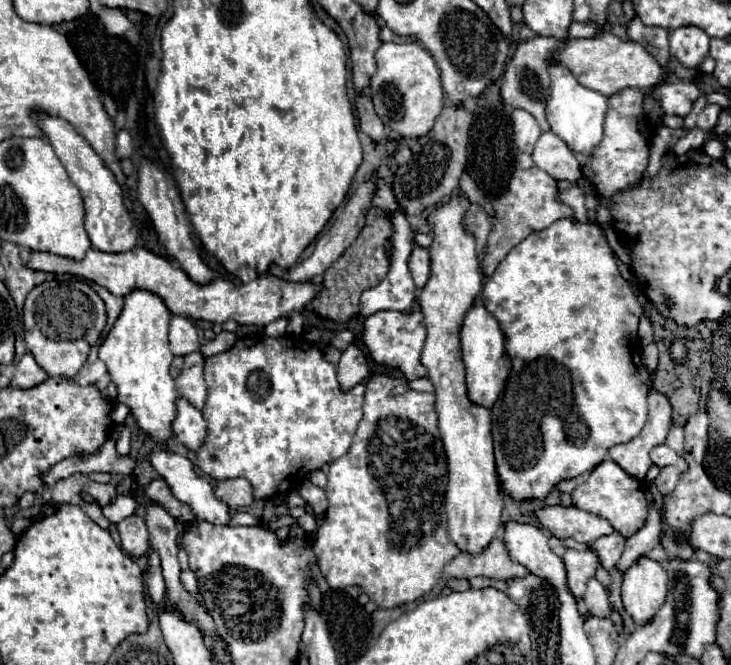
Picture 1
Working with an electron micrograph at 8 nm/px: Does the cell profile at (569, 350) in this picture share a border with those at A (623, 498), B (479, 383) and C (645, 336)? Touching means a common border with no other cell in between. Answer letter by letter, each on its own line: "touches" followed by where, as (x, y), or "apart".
A: touches (593, 468)
B: touches (504, 348)
C: touches (637, 329)

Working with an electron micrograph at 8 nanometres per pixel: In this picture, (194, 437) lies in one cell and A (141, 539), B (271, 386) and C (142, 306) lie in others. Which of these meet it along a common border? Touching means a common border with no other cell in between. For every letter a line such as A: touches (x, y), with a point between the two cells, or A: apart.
A: apart
B: touches (206, 428)
C: touches (175, 415)

